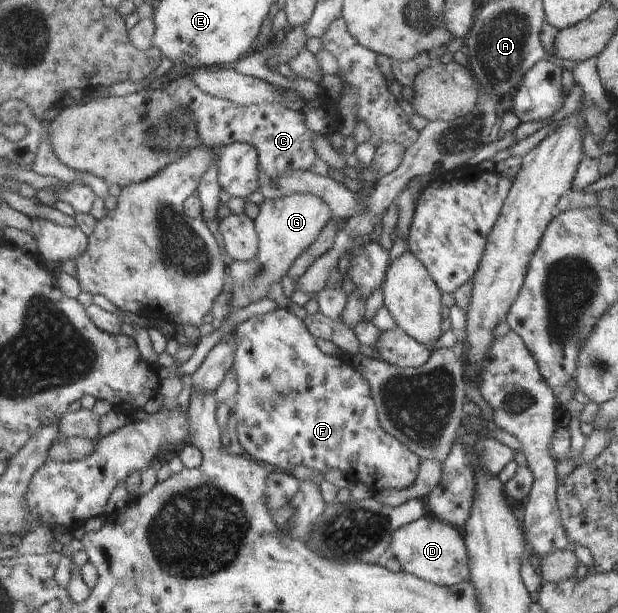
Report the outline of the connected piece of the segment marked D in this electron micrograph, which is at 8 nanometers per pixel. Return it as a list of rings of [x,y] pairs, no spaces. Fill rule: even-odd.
[[[420,518],[399,530],[393,532],[393,544],[389,548],[388,559],[395,561],[401,570],[425,579],[426,581],[448,587],[471,583],[471,568],[469,568],[469,552],[465,536],[456,526],[445,524],[436,518]]]

